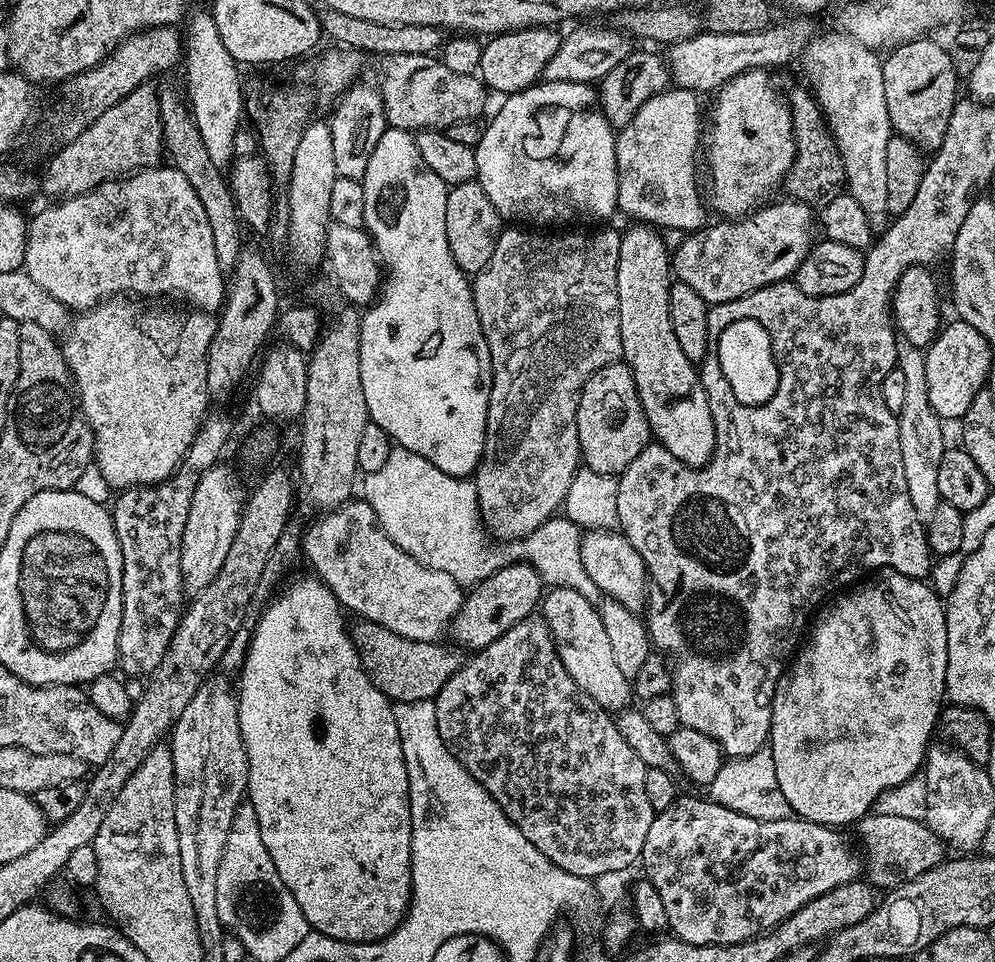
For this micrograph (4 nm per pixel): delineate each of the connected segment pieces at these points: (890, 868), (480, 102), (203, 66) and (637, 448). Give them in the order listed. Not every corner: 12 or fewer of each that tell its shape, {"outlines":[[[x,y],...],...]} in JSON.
{"outlines":[[[923,820],[856,821],[867,883],[902,886],[946,856]],[[398,54],[382,93],[391,127],[415,134],[484,116],[479,75]],[[209,11],[184,29],[186,98],[210,162],[235,159],[246,88]],[[623,362],[586,382],[576,421],[583,467],[619,477],[650,443]]]}

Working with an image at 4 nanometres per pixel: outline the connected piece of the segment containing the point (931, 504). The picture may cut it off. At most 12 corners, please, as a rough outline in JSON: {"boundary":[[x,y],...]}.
{"boundary":[[896,341],[906,491],[926,522],[942,502],[945,425],[926,394],[925,349]]}

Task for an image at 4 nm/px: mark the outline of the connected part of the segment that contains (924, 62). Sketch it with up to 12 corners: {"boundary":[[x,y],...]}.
{"boundary":[[921,38],[881,66],[891,131],[928,154],[958,99],[947,47]]}

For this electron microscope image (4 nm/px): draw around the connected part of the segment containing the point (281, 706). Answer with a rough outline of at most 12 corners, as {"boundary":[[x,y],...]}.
{"boundary":[[281,587],[236,709],[246,800],[309,929],[412,898],[393,701],[336,595]]}

